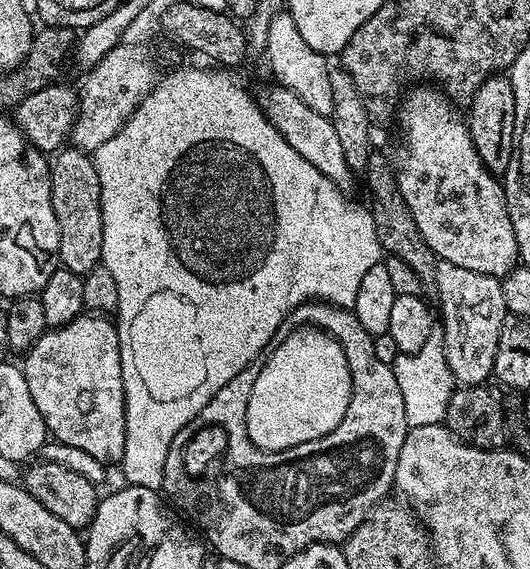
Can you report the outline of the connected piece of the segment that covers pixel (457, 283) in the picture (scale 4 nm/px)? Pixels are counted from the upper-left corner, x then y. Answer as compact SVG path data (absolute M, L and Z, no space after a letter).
M443 261L437 262L436 265L436 294L435 298L440 299L440 317L438 319L442 324L444 333L444 352L446 353L446 365L450 365L450 373L455 377L457 384L460 385L480 385L485 382L484 378L489 378L494 369L494 357L498 353L498 337L502 333L502 325L504 324L505 310L504 302L502 301L502 285L500 279L495 275L487 275L486 273L474 273L474 269L462 269L462 265L450 265Z

